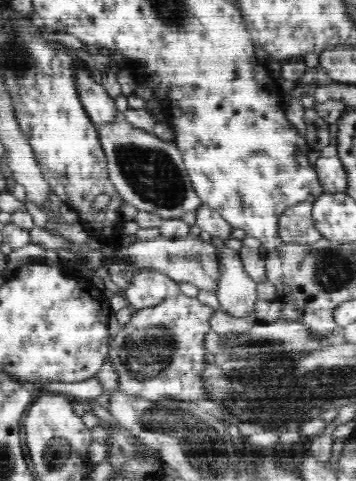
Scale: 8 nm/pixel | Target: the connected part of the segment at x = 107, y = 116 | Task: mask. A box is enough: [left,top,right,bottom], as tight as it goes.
[75,62,121,126]

